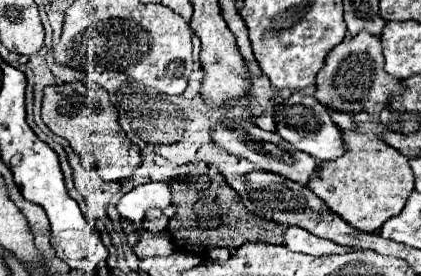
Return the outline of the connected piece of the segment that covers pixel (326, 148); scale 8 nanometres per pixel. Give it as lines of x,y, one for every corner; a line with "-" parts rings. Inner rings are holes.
292,93
288,99
284,99
282,103
276,105
274,123
276,123
276,133
284,141
294,145
298,151
312,155
318,161
332,161
344,153
340,127
334,125
334,121
328,115
328,109
324,109
324,105
318,103
314,97
306,97
302,93

